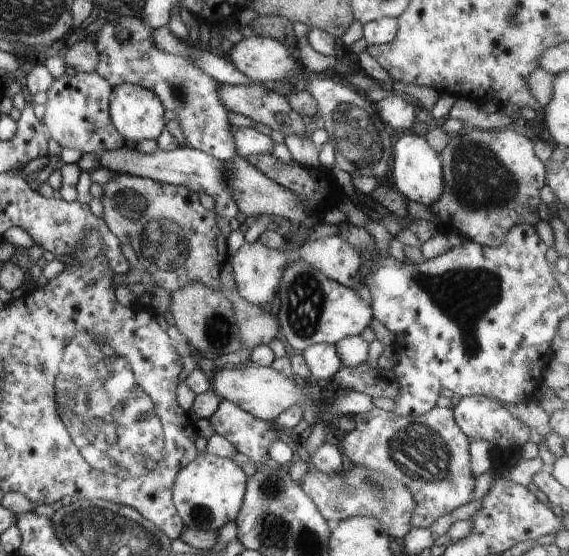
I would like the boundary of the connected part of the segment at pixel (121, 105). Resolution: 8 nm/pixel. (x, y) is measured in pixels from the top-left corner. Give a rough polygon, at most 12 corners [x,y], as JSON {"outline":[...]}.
{"outline":[[113,87],[109,114],[126,140],[157,140],[165,107],[145,87]]}

